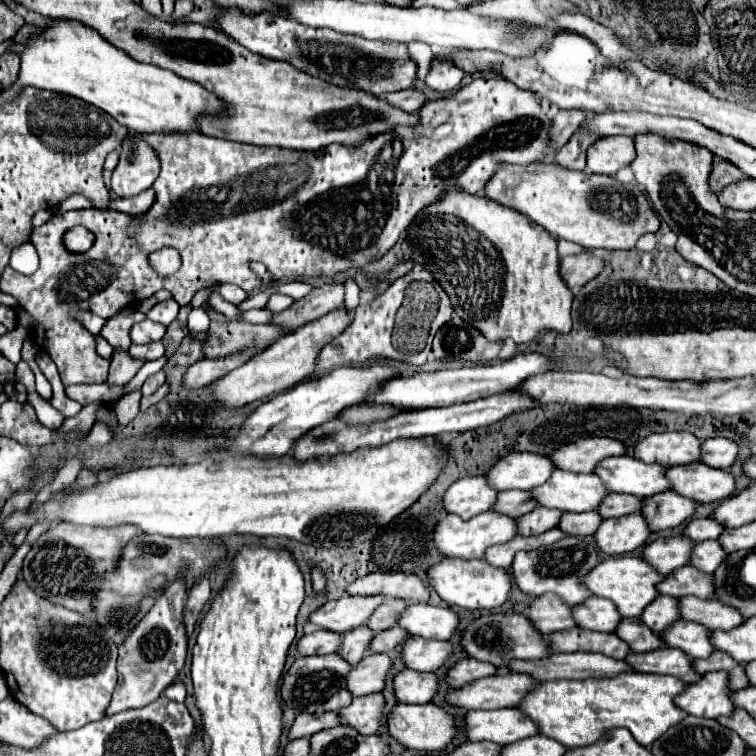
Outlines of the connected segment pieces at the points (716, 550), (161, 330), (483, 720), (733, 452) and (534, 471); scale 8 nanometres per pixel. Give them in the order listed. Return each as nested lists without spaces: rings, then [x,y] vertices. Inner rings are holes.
[[[705,540],[705,542],[697,542],[693,546],[689,566],[697,568],[705,574],[713,574],[713,570],[721,564],[721,558],[725,558],[721,544],[717,540]]]
[[[143,320],[143,322],[133,324],[129,336],[131,336],[131,342],[133,342],[133,344],[159,342],[159,340],[165,336],[165,326],[153,322],[153,320]]]
[[[517,708],[509,710],[469,710],[465,714],[465,736],[471,742],[495,742],[499,746],[517,742],[525,736],[535,736],[537,726]]]
[[[707,438],[701,442],[699,462],[717,468],[729,468],[737,456],[737,444],[727,438]]]
[[[511,452],[501,458],[491,470],[485,474],[491,488],[501,490],[531,490],[553,474],[555,466],[547,456],[529,454],[529,452]]]

